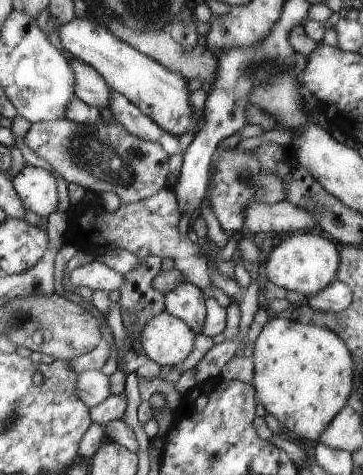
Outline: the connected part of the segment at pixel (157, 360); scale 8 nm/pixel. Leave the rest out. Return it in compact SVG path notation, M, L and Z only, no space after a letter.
M164 310L144 323L140 343L147 359L158 367L177 367L190 355L195 339L190 325Z

